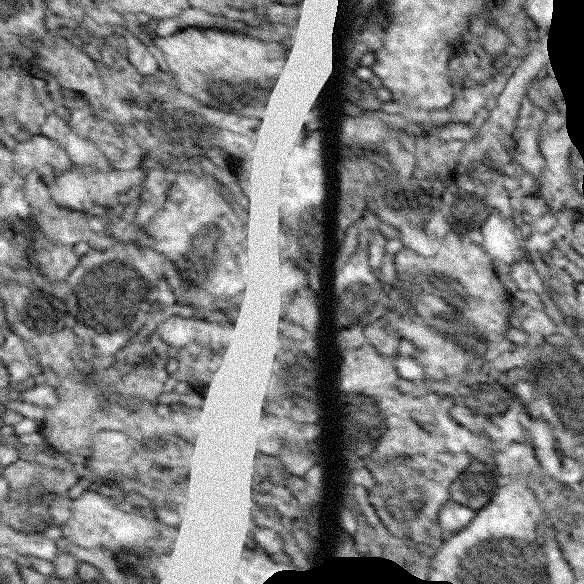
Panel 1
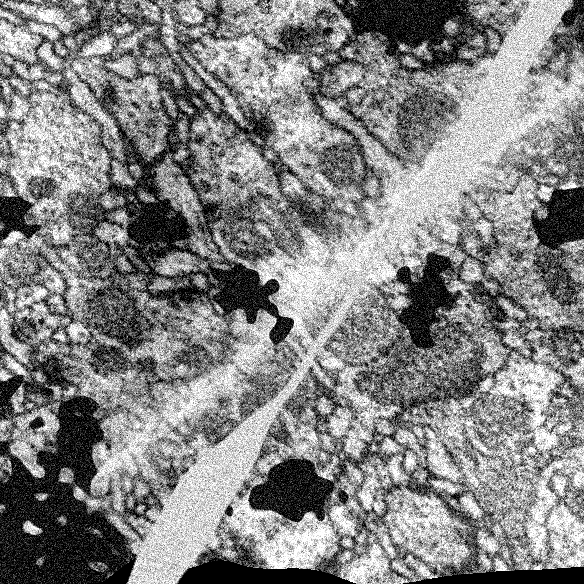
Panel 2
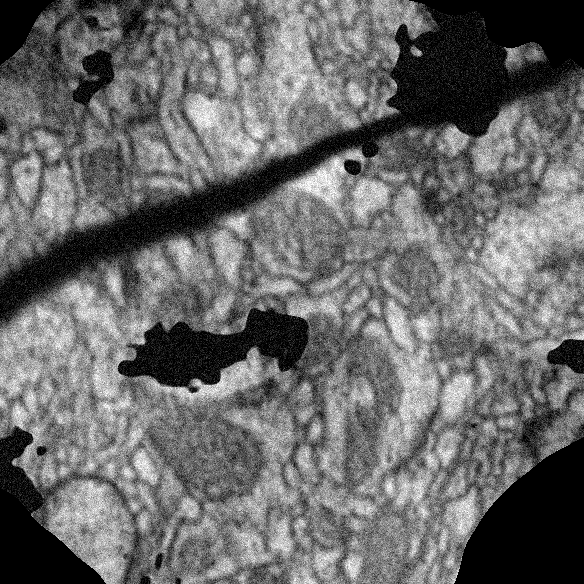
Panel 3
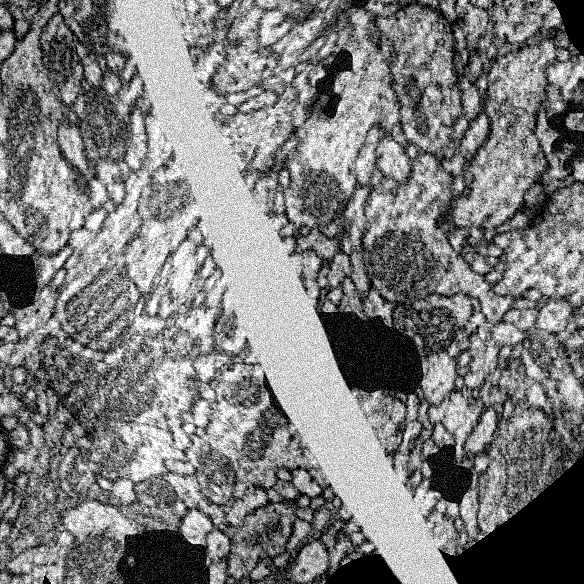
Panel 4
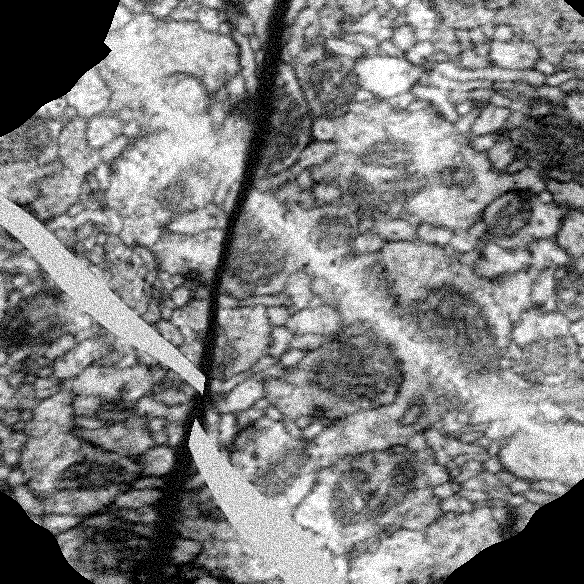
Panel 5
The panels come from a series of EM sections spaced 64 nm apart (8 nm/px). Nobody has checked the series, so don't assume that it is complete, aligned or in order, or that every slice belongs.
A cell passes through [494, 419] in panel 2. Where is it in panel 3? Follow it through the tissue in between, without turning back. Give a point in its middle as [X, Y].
[199, 557]

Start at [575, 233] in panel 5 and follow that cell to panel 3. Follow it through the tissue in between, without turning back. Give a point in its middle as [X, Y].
[300, 574]

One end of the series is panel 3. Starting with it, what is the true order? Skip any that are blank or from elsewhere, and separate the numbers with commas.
3, 1, 5, 4, 2

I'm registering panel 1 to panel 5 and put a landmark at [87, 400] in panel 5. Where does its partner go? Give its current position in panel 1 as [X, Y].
[69, 167]

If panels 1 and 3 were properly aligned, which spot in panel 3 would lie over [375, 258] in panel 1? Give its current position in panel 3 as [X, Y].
[351, 305]

